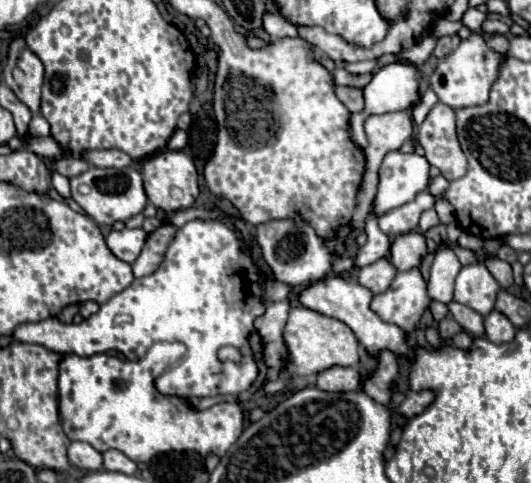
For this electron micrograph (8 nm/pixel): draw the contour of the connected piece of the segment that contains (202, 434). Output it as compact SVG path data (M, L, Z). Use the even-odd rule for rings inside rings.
M67 354L59 364L59 412L69 440L81 440L95 450L119 450L133 462L149 462L157 454L193 450L201 456L209 452L223 456L243 432L243 412L239 404L211 408L211 414L183 414L187 402L163 396L155 390L155 368L165 368L147 354L137 362L119 360L107 354L75 356Z

